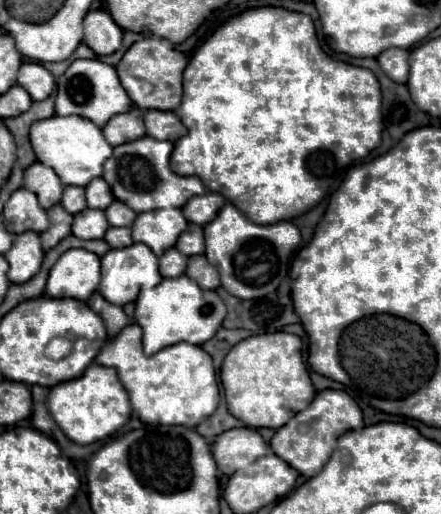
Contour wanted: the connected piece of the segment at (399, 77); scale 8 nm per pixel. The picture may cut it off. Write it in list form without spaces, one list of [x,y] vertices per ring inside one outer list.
[[[401,49],[383,51],[377,57],[377,61],[379,61],[381,69],[385,71],[385,75],[389,79],[393,79],[395,83],[407,83],[407,77],[409,77],[407,59],[409,59],[409,51],[401,51]]]

